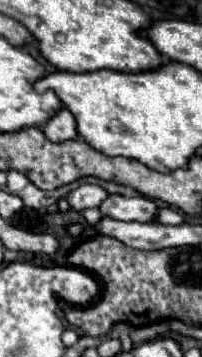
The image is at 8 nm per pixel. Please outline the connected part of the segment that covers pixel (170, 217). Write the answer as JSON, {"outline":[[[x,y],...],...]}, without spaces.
{"outline":[[[158,208],[158,214],[156,214],[156,222],[160,224],[182,224],[182,216],[172,210],[172,208]]]}

